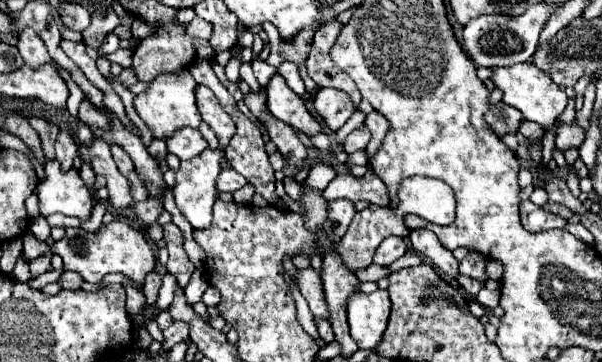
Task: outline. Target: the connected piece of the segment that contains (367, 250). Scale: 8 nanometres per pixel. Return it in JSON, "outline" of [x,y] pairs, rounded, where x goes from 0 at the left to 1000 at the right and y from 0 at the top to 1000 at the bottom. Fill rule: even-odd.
{"outline":[[[613,566],[610,577],[596,583],[590,594],[590,605],[583,610],[576,644],[560,666],[553,671],[556,677],[556,693],[566,704],[570,715],[570,732],[590,754],[590,749],[600,749],[600,743],[610,743],[616,727],[620,727],[620,699],[623,688],[630,682],[630,671],[646,655],[646,649],[656,649],[656,644],[666,644],[666,655],[676,655],[679,649],[679,633],[673,627],[669,616],[669,599],[673,588],[663,577],[663,572],[630,572],[630,566]]]}

